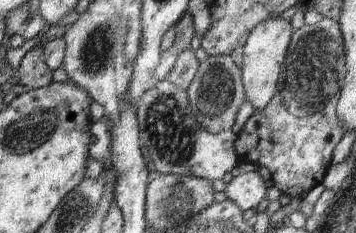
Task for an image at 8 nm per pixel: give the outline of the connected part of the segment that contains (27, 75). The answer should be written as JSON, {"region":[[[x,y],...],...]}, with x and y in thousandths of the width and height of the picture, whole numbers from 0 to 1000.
{"region":[[[98,197],[73,232],[53,283],[45,326],[53,335],[53,361],[76,369],[81,386],[124,378],[149,352],[146,305],[124,275],[121,249],[124,197]]]}

